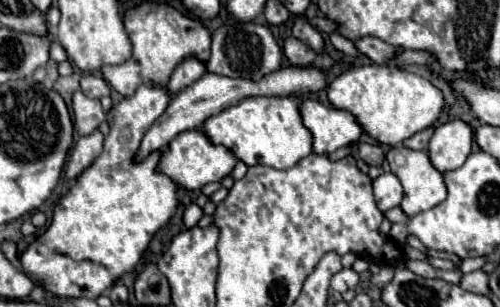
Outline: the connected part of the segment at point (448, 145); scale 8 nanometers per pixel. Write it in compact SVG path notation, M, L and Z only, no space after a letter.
M451 119L439 125L429 141L429 157L431 163L441 171L457 169L465 163L473 147L473 129L461 121Z

